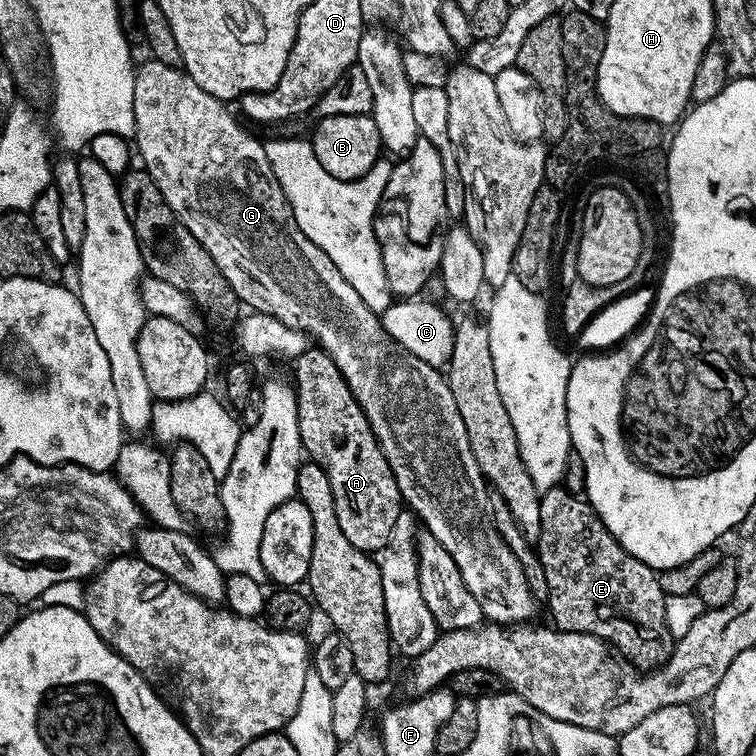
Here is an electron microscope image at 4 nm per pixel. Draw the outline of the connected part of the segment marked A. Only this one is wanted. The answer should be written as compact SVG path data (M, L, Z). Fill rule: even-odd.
M309 346L301 356L296 357L294 367L296 367L294 389L297 398L298 430L301 434L303 451L310 457L311 463L321 464L326 470L326 478L330 478L330 490L334 490L334 508L338 510L338 526L342 526L342 534L346 534L346 538L350 538L350 542L354 542L354 546L358 546L358 550L369 554L379 553L380 549L386 546L386 542L390 538L390 530L394 530L394 522L398 522L398 514L402 510L398 482L390 470L390 462L386 462L386 454L382 454L382 446L378 442L378 438L374 434L374 430L370 426L366 414L362 410L362 406L358 406L358 402L350 390L350 386L346 386L346 378L342 378L342 370L338 370L338 366L334 366L334 358L330 358L330 354L326 354L323 348L319 346Z

